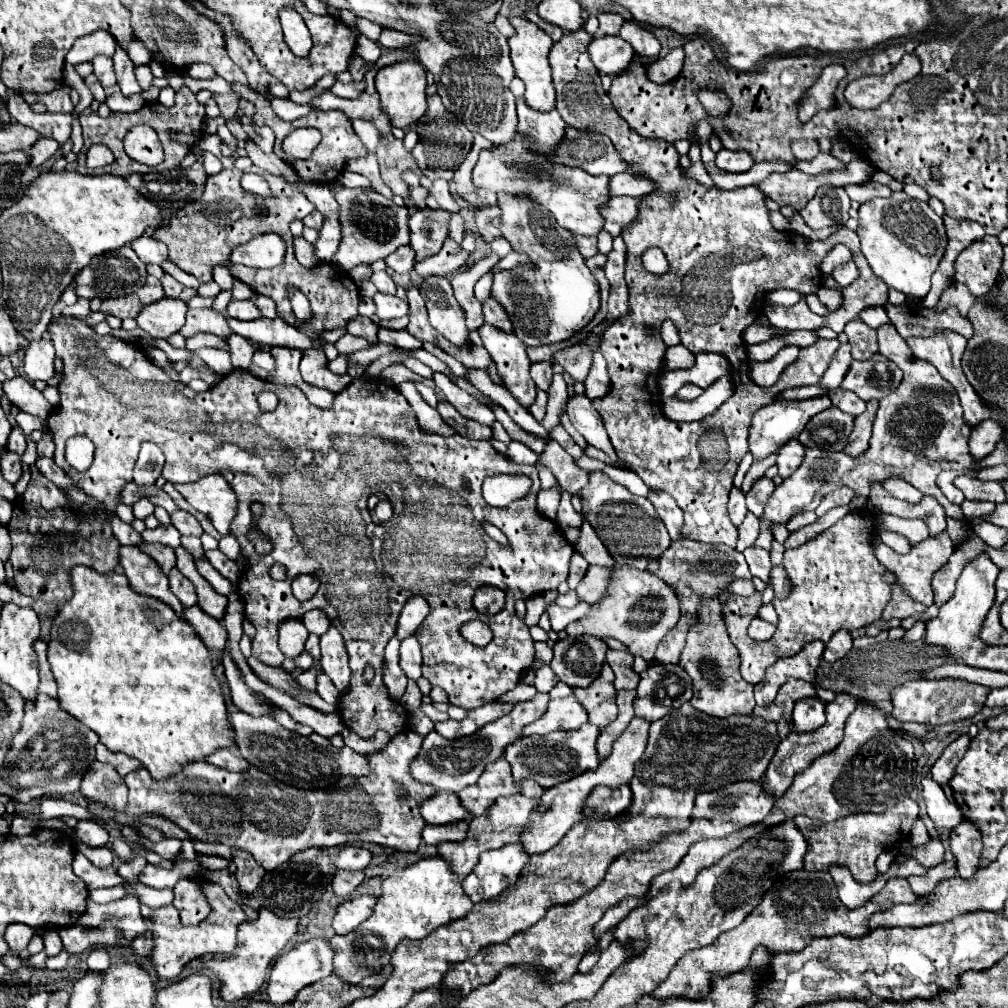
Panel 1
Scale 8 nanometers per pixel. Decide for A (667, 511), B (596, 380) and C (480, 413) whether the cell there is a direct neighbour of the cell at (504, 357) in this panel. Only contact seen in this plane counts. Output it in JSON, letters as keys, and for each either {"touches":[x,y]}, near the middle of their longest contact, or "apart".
{"A":"apart","B":"apart","C":"apart"}

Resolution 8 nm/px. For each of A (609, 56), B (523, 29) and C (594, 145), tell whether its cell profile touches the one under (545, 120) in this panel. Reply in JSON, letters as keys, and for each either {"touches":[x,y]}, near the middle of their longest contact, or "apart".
{"A":"apart","B":{"touches":[534,109]},"C":{"touches":[560,142]}}

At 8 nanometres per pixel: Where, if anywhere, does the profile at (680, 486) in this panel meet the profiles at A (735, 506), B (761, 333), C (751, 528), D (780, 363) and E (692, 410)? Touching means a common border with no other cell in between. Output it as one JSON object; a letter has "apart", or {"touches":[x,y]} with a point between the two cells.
{"A":{"touches":[727,510]},"B":{"touches":[743,333]},"C":{"touches":[736,539]},"D":{"touches":[779,376]},"E":{"touches":[705,416]}}

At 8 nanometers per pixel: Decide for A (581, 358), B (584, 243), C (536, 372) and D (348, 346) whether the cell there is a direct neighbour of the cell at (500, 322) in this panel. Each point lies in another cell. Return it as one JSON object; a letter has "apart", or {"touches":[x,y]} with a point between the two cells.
{"A":"apart","B":"apart","C":"apart","D":"apart"}

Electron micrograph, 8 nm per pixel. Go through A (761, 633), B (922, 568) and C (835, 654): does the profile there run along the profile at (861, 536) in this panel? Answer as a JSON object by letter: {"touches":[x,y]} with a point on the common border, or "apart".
{"A":{"touches":[757,640]},"B":{"touches":[875,554]},"C":{"touches":[838,631]}}

